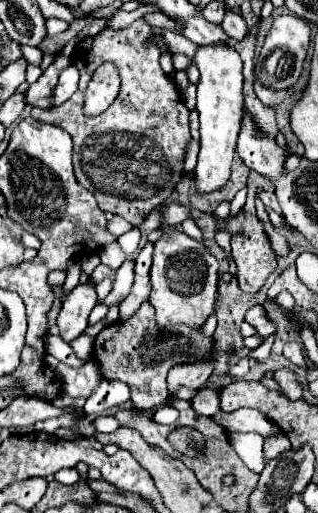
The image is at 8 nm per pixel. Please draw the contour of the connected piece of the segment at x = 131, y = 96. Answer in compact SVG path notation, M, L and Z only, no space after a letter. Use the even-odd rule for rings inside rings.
M136 20L124 30L102 30L92 38L84 38L72 54L72 64L80 70L78 92L56 108L48 108L48 110L32 108L30 112L36 120L56 124L72 136L76 180L96 196L100 210L120 214L132 226L140 226L156 206L160 206L164 200L172 196L178 182L184 178L182 152L186 152L186 144L190 144L192 140L190 128L188 128L190 112L180 98L180 90L176 82L162 72L156 56L156 46L146 44L146 36L150 34L152 34L152 28L144 20ZM106 60L110 60L118 68L118 74L122 78L120 94L102 116L86 116L82 112L82 100L84 100L86 84L90 80L90 72L94 72L94 68L98 68L98 64L104 64Z

